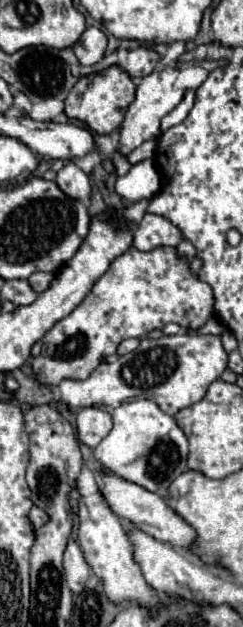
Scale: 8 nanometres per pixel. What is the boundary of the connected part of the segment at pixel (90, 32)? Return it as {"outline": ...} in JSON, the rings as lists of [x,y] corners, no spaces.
{"outline":[[[88,27],[74,45],[74,53],[82,65],[94,65],[104,57],[106,35],[100,27]]]}

